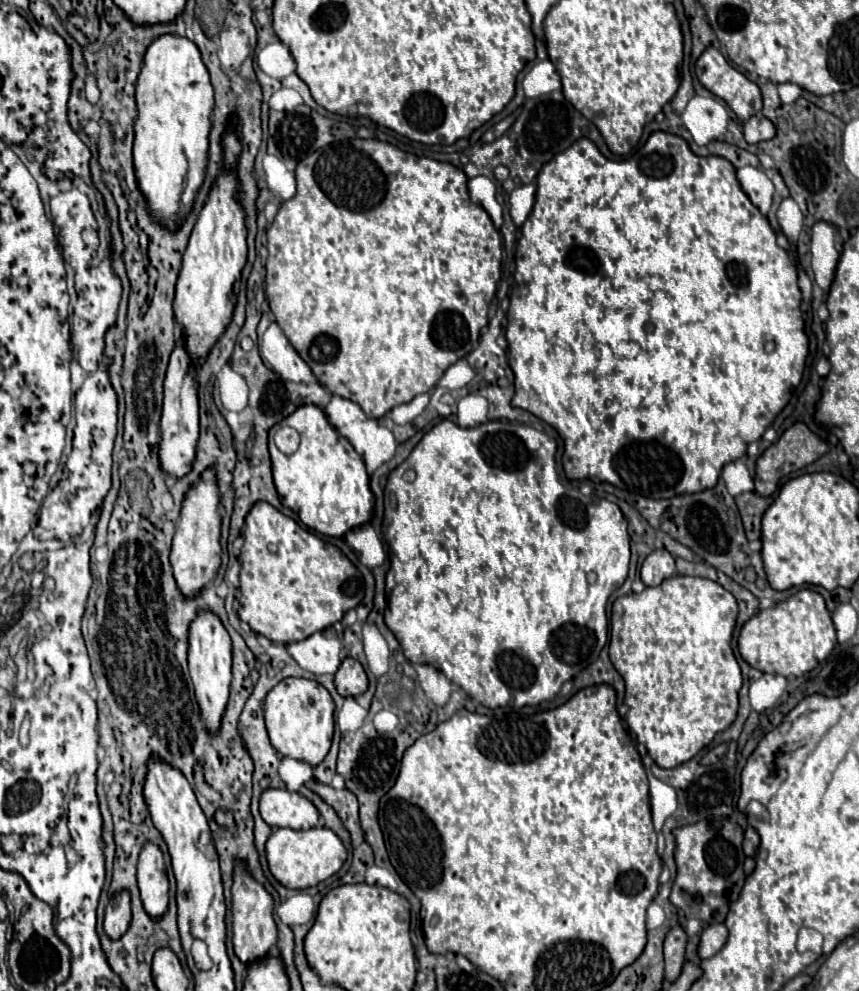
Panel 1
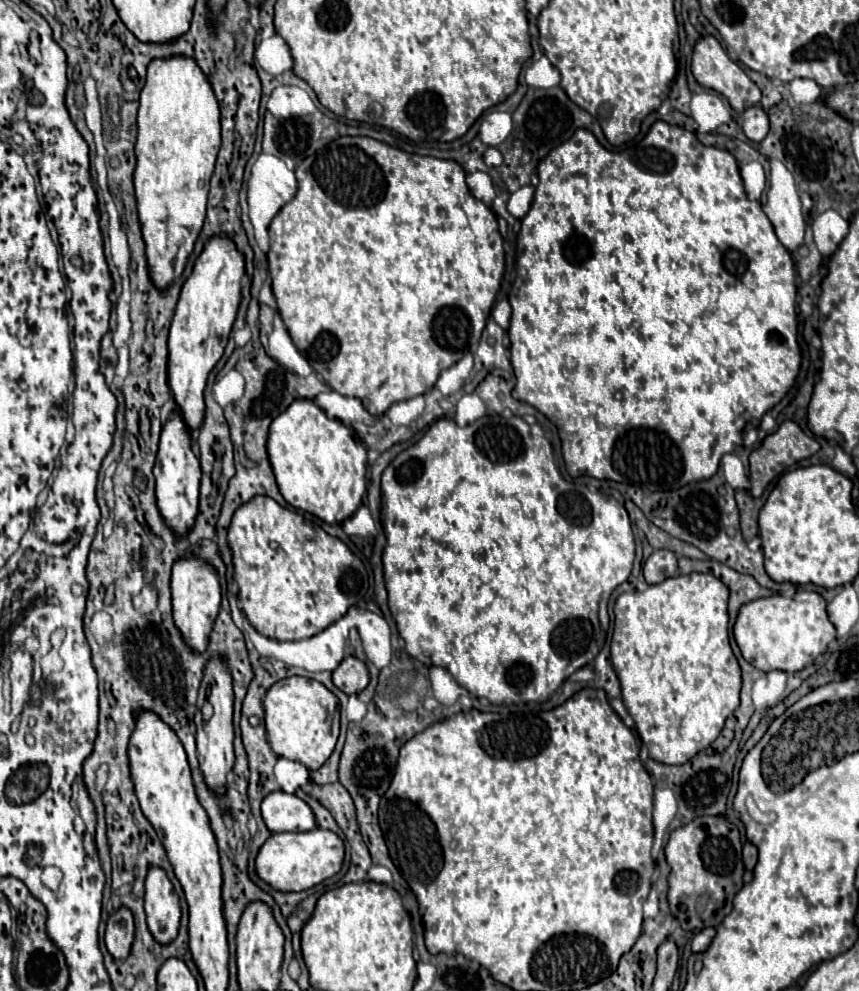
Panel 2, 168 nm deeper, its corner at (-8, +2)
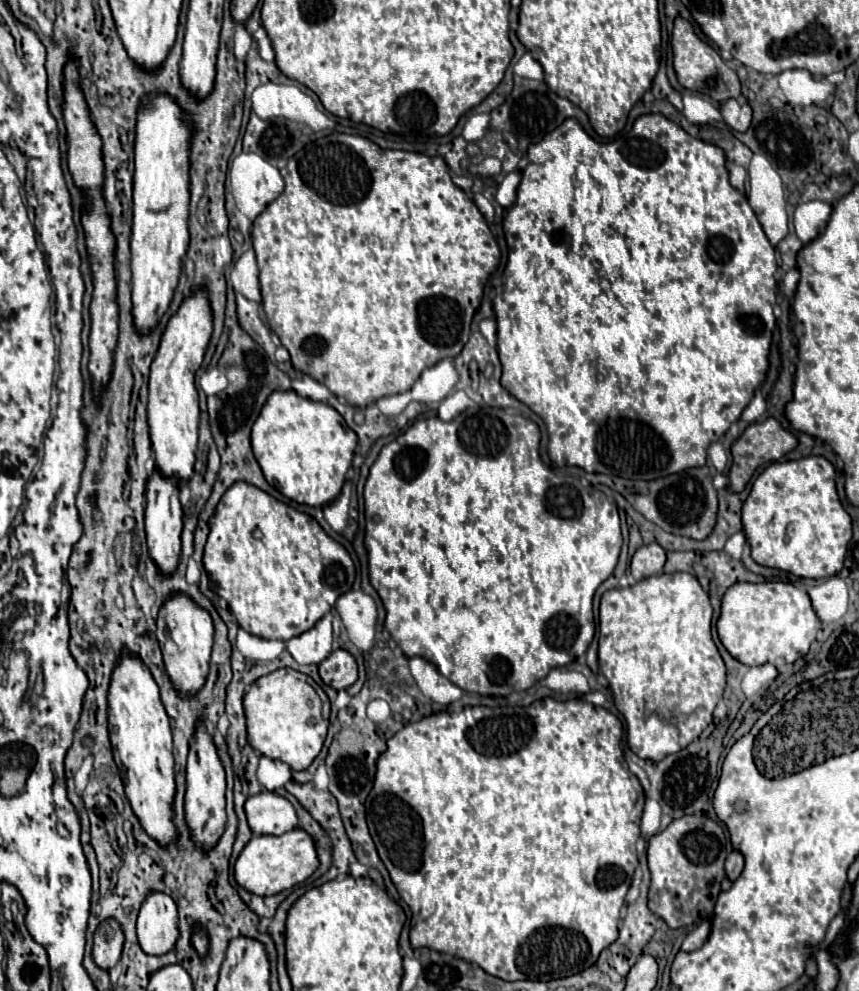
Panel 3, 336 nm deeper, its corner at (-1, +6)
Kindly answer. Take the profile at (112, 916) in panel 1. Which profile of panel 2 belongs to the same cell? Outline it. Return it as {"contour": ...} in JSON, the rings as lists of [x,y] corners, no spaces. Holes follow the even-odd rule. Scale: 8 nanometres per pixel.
{"contour":[[[118,909],[110,915],[106,925],[106,949],[114,959],[126,959],[134,941],[134,919],[128,909]]]}

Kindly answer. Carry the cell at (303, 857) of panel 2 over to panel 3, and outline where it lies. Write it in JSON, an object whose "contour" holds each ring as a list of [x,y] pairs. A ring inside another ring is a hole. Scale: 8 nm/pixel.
{"contour":[[[291,829],[283,835],[255,835],[241,851],[235,863],[235,879],[255,895],[275,895],[303,883],[319,867],[315,839],[303,829]]]}

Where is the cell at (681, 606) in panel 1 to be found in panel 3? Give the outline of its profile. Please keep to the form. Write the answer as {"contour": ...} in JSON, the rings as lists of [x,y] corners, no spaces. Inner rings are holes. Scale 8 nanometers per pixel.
{"contour":[[[661,573],[657,577],[643,579],[643,581],[635,583],[633,587],[617,587],[617,589],[603,593],[601,607],[599,607],[599,667],[601,667],[601,673],[609,681],[609,689],[613,693],[615,707],[625,717],[627,733],[629,733],[629,747],[635,755],[639,755],[643,759],[651,759],[651,761],[663,761],[667,755],[685,749],[713,721],[713,709],[717,707],[717,703],[723,697],[727,673],[725,673],[725,663],[723,663],[719,649],[711,635],[711,619],[713,619],[713,607],[709,605],[709,595],[701,589],[701,585],[697,585],[697,577],[693,577],[691,573],[671,573],[671,575]]]}

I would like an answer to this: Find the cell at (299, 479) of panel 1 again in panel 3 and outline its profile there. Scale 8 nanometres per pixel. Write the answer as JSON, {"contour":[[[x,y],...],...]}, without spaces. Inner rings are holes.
{"contour":[[[275,391],[253,425],[251,445],[271,487],[295,503],[321,509],[341,493],[355,455],[357,435],[345,427],[343,417],[331,405],[303,399],[295,391]]]}

